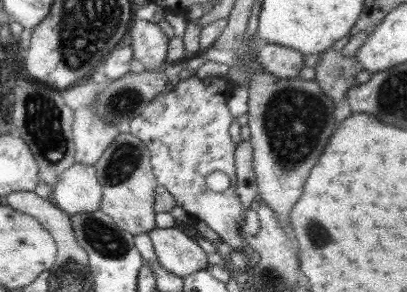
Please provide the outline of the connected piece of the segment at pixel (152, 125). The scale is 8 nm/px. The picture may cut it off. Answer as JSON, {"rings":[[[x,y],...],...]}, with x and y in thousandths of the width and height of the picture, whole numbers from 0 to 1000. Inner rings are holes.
{"rings":[[[469,260],[445,271],[435,295],[405,325],[391,325],[376,339],[342,397],[317,414],[317,455],[346,476],[369,514],[371,568],[386,620],[386,634],[400,637],[425,671],[435,709],[445,709],[472,753],[514,774],[538,808],[538,818],[555,829],[568,853],[592,863],[612,863],[604,825],[609,812],[590,795],[590,777],[602,767],[597,753],[597,705],[577,664],[580,568],[577,510],[563,432],[577,411],[563,384],[560,342],[575,315],[575,284],[563,281],[543,260],[509,260],[491,271]],[[528,586],[553,589],[568,610],[568,637],[553,658],[523,658],[509,644],[509,599]]]}

